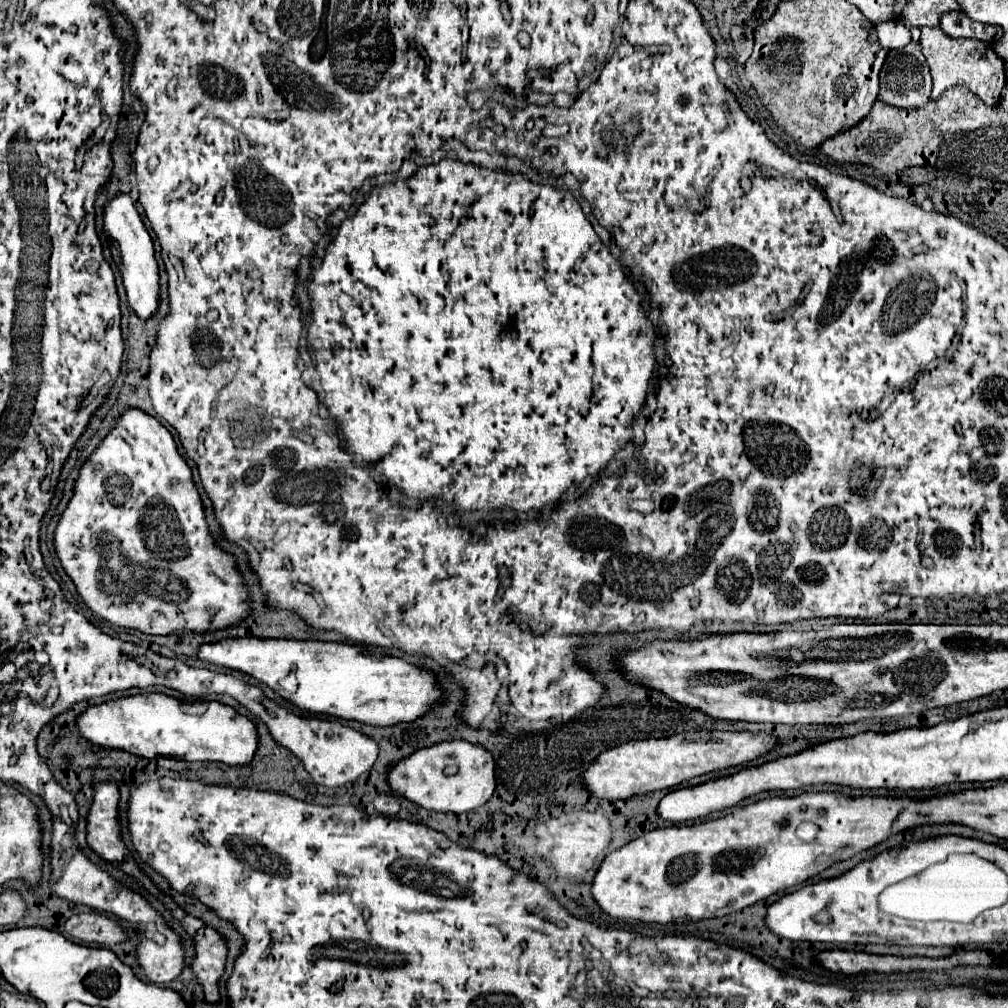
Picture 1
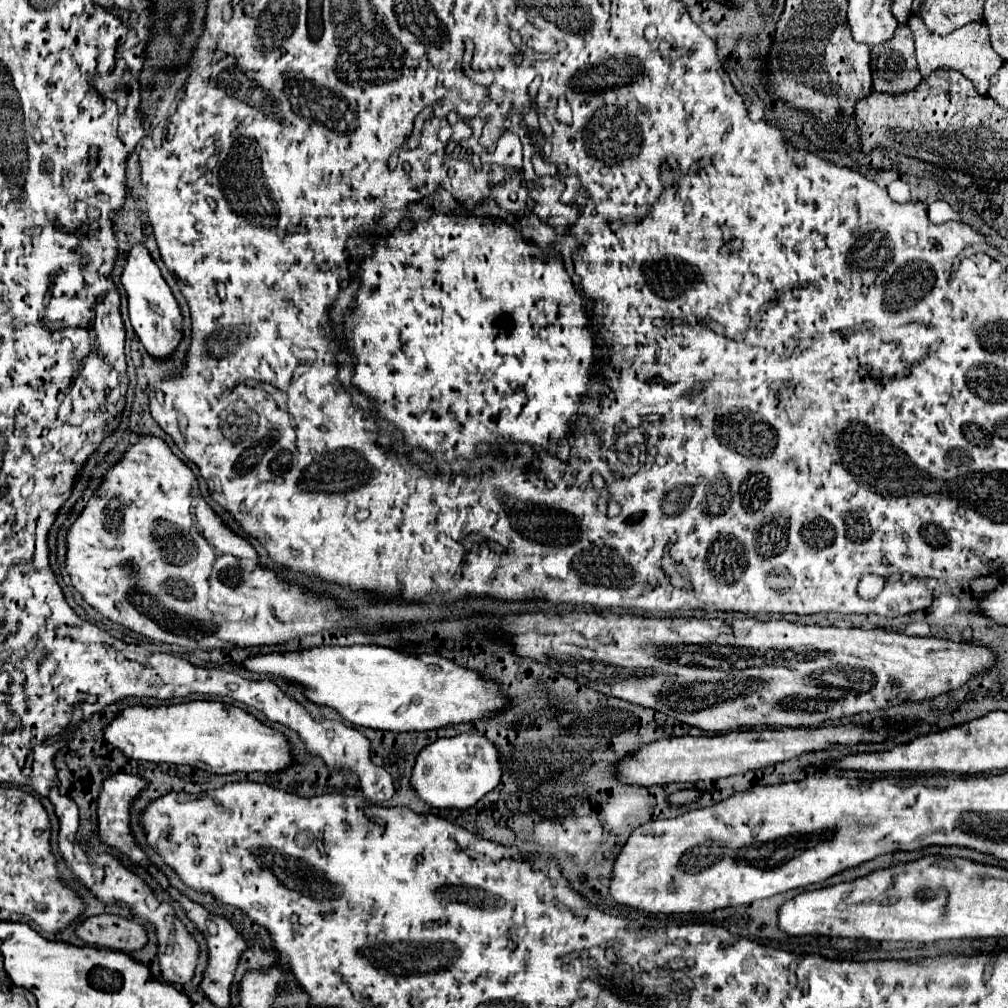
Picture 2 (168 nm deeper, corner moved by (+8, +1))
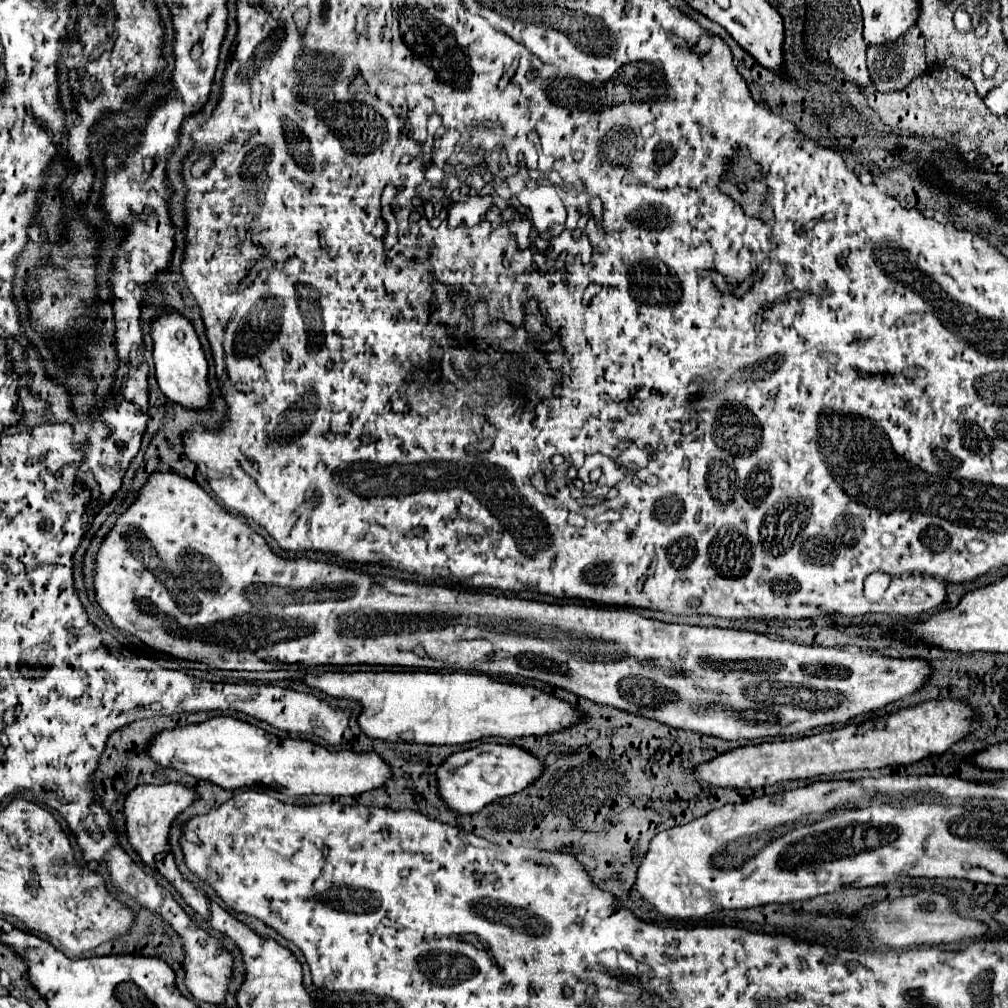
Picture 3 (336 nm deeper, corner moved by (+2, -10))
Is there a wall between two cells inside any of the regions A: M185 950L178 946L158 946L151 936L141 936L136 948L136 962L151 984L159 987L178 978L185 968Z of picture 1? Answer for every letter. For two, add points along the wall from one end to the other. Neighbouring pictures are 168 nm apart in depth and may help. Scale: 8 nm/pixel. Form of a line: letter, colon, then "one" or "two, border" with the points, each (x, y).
A: one

